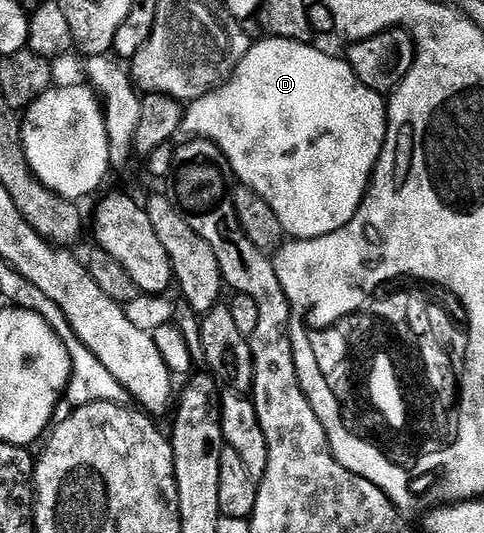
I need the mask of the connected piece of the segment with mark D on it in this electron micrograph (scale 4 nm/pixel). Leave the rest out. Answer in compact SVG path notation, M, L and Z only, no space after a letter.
M261 37L258 40L250 51L248 48L242 54L233 74L221 86L216 87L214 91L209 91L203 97L192 100L185 107L181 131L184 134L187 133L186 136L189 139L206 139L214 143L227 157L230 172L244 186L255 189L255 193L259 193L259 197L263 197L263 201L267 201L267 205L275 209L275 217L279 217L279 225L283 225L286 236L293 239L314 239L323 237L327 233L335 233L335 229L347 225L347 221L355 217L359 205L365 200L365 193L369 189L369 180L373 178L373 171L377 168L377 162L385 144L385 134L389 128L389 108L386 96L381 95L378 91L367 89L367 85L363 85L359 77L355 77L351 65L344 58L336 59L335 56L313 47L312 42L300 43L294 39L272 37Z

